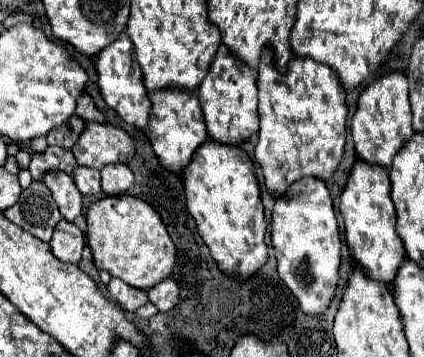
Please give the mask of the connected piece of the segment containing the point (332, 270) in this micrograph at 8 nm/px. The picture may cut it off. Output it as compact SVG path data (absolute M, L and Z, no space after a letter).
M319 179L299 181L291 187L291 195L275 201L271 241L279 277L297 297L299 309L309 317L323 315L335 297L341 265L339 225L325 183L319 183Z

